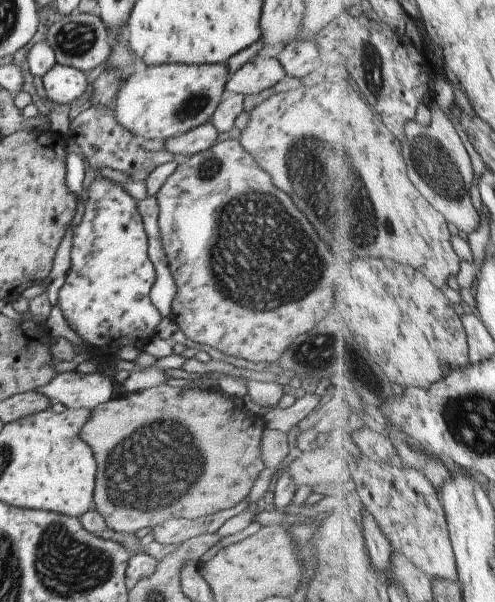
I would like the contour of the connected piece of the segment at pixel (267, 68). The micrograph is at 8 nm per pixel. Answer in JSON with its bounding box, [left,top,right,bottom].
[225,51,284,96]

